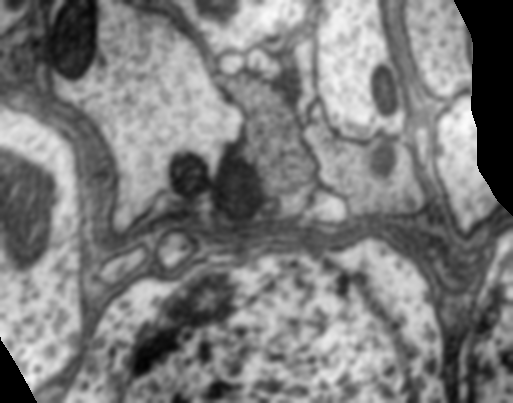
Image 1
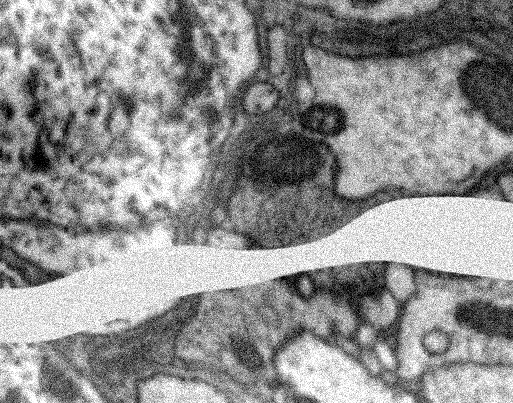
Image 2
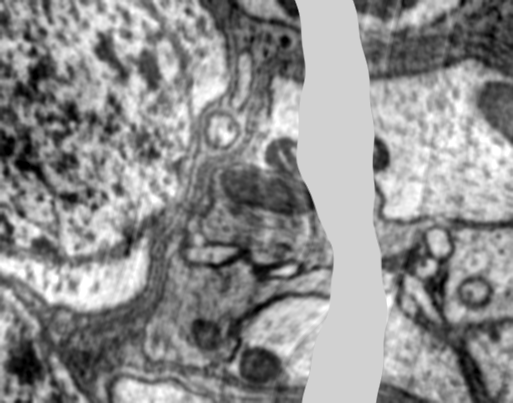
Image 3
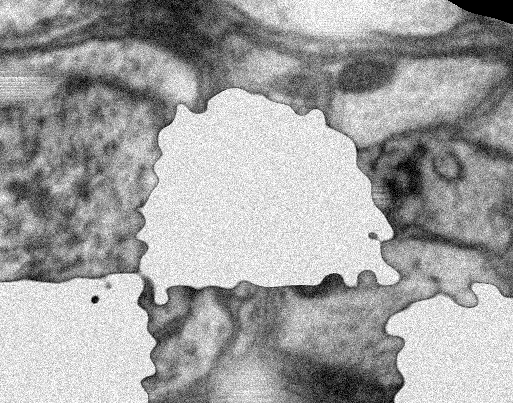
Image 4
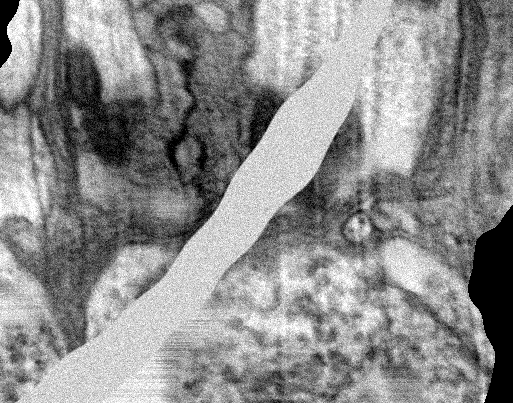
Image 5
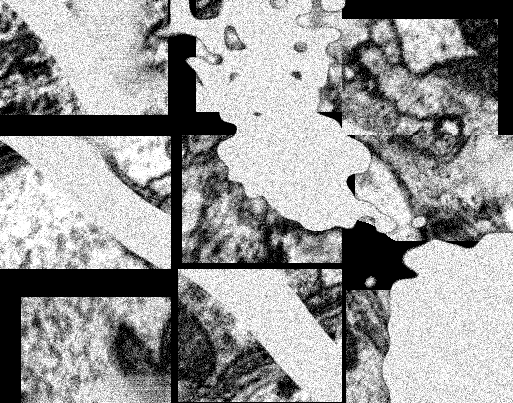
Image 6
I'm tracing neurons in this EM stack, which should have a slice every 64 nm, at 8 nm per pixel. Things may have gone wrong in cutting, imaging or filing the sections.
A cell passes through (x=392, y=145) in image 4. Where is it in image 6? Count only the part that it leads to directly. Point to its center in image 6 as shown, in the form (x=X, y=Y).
(x=383, y=35)

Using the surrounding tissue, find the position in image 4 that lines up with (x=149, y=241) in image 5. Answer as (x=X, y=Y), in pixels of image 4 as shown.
(x=203, y=95)

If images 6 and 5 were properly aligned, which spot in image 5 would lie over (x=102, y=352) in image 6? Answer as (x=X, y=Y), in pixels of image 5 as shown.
(x=366, y=80)

